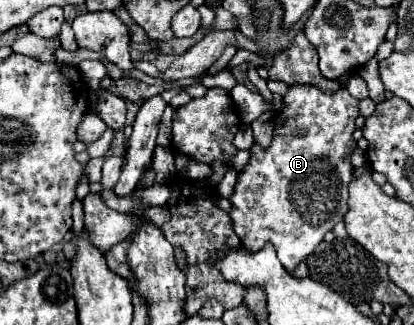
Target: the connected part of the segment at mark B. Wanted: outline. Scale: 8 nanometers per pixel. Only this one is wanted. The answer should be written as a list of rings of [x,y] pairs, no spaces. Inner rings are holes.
[[[291,85],[283,101],[285,109],[273,117],[275,135],[269,149],[261,149],[259,145],[251,147],[251,159],[239,173],[235,193],[231,197],[233,209],[229,215],[247,253],[257,253],[271,243],[281,265],[293,273],[295,267],[323,241],[325,233],[329,233],[345,215],[347,185],[353,173],[353,167],[345,155],[355,147],[351,133],[355,131],[355,119],[359,117],[359,101],[345,89],[327,95],[313,85]]]

